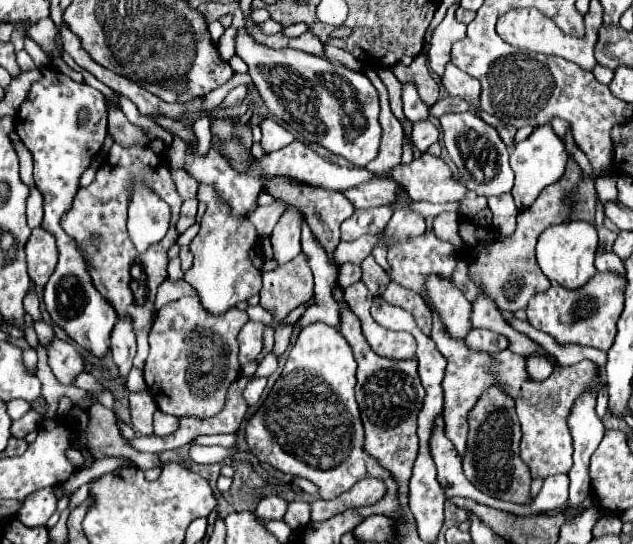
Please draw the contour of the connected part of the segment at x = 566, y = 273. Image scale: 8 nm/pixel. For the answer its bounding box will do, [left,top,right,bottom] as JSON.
[536,220,598,288]

